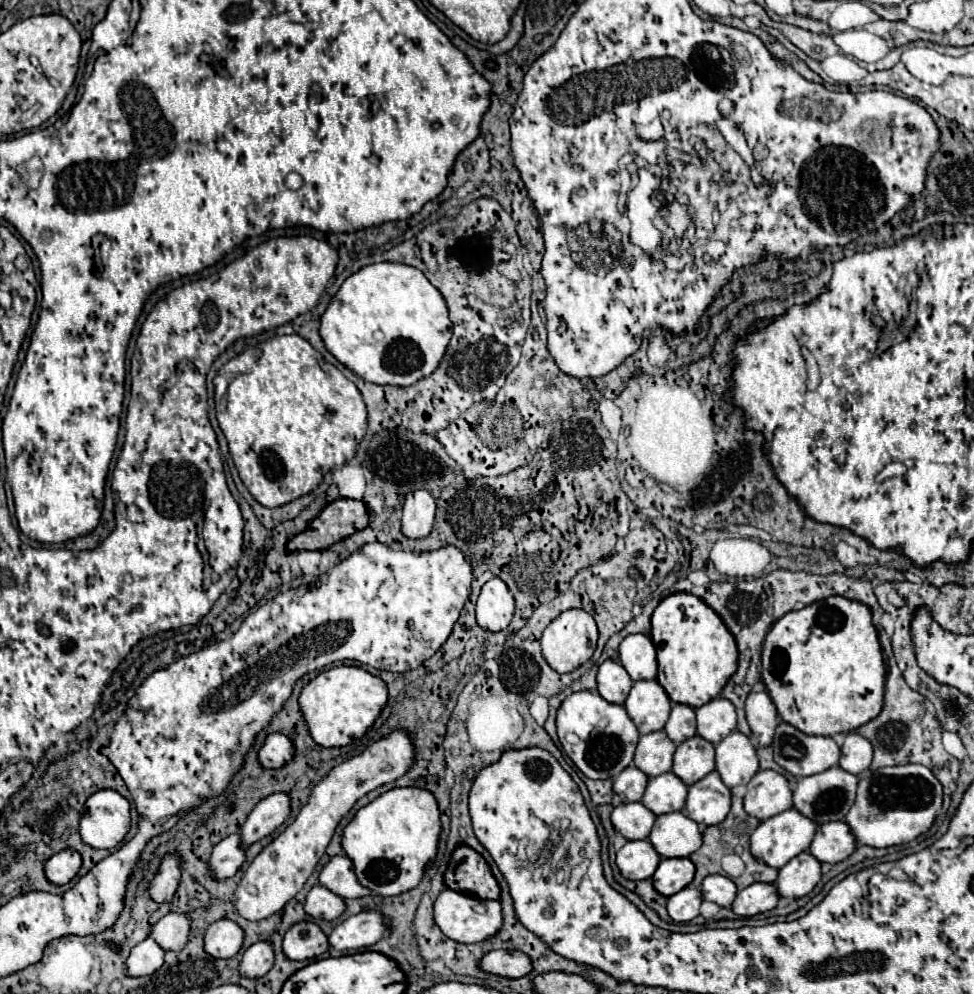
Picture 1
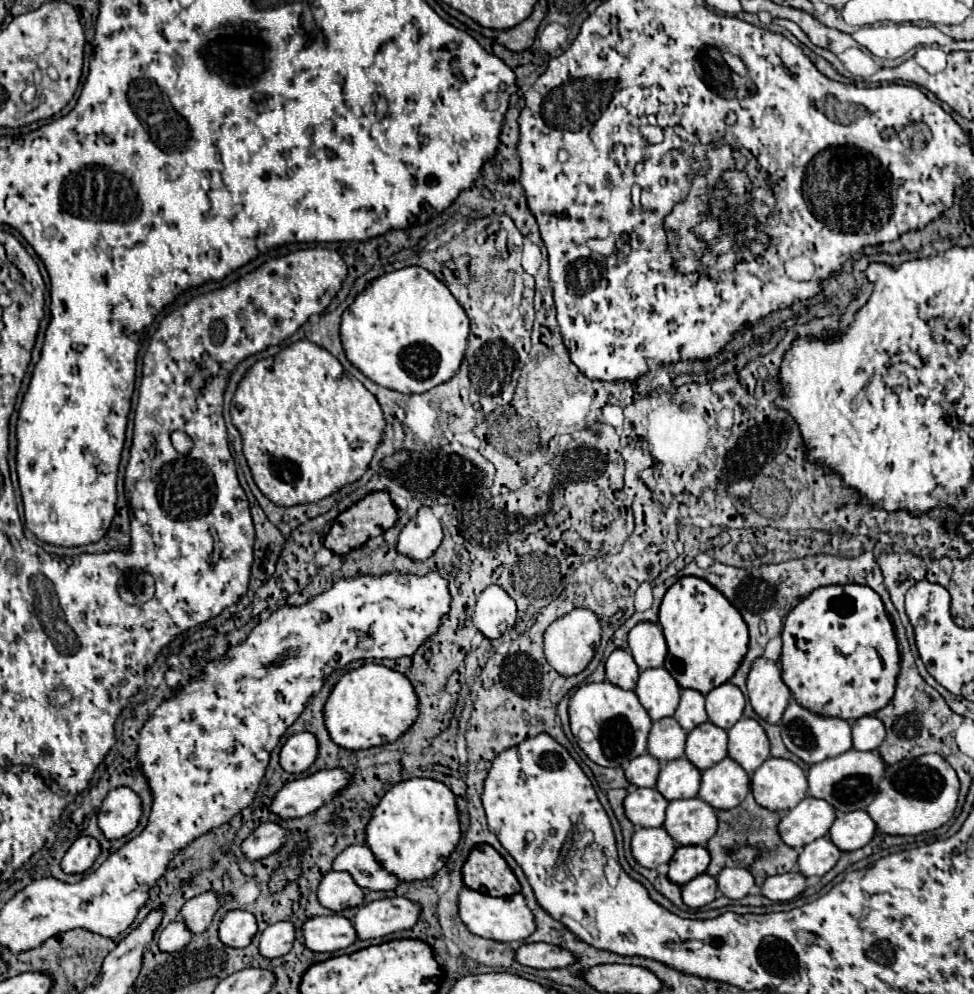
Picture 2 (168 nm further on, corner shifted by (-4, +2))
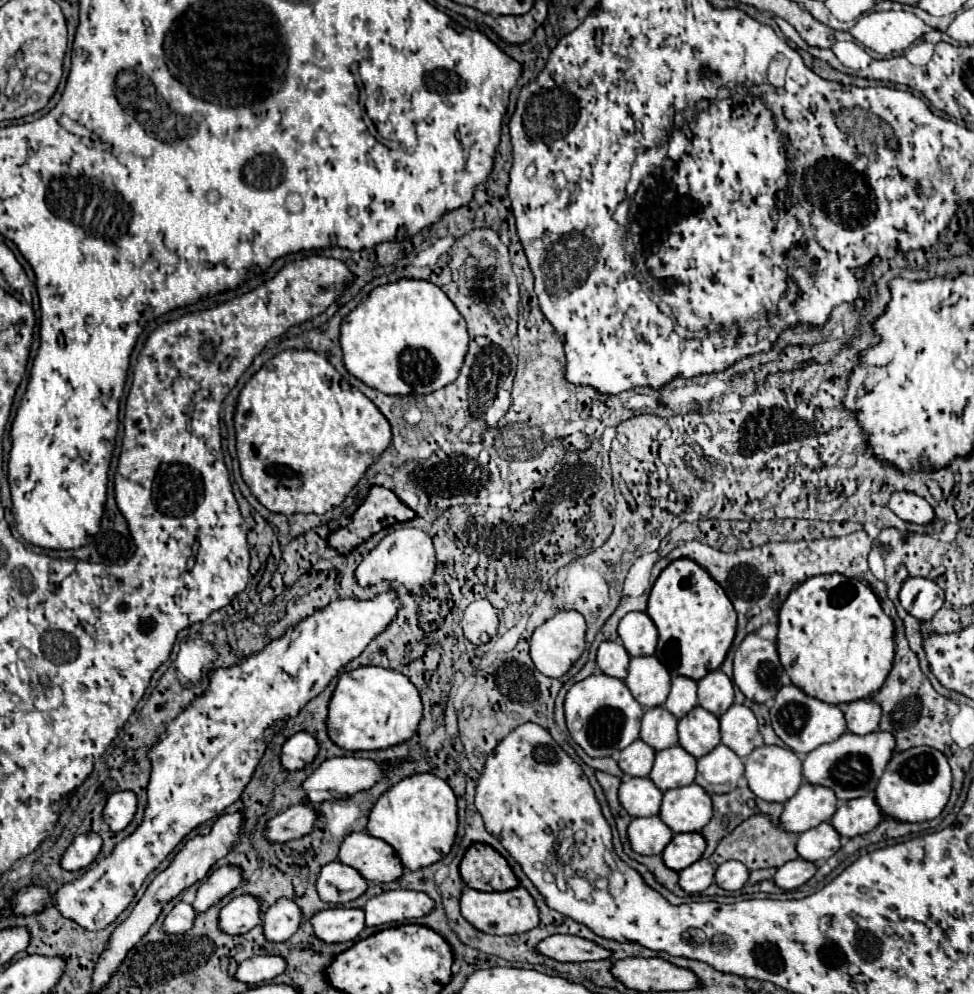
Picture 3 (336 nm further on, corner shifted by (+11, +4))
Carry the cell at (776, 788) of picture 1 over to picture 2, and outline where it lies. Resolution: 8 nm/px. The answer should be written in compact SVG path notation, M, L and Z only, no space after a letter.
M767 758L751 778L755 802L773 812L787 812L807 796L807 776L791 760Z

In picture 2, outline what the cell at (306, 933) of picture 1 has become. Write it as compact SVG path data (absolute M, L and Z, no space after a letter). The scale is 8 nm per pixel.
M315 916L301 926L305 946L313 952L343 950L357 940L355 928L343 916Z

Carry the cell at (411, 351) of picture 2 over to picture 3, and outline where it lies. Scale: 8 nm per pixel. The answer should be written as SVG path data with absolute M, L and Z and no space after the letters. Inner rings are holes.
M398 280L372 290L368 300L344 318L340 344L344 350L346 370L362 380L366 386L396 396L432 394L458 378L464 356L468 352L468 330L462 314L436 284L426 280ZM404 352L406 372L400 370L400 360Z

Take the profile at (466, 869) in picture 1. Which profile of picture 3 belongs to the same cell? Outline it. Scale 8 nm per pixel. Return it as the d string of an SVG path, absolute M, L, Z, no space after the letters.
M472 844L460 864L462 880L482 892L504 892L520 886L506 858L488 844Z

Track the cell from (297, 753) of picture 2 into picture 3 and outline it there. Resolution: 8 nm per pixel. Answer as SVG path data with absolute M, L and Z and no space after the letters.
M308 732L294 734L284 744L282 766L286 770L292 770L292 772L294 770L302 770L302 768L306 768L308 764L314 762L318 752L320 752L320 744L318 744L318 740L312 734L308 734Z

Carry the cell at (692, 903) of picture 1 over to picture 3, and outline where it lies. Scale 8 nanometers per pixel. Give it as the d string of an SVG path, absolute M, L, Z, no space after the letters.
M700 858L698 862L690 864L680 872L680 886L688 894L698 894L704 892L712 882L714 882L714 872L716 868L710 864L710 860Z

